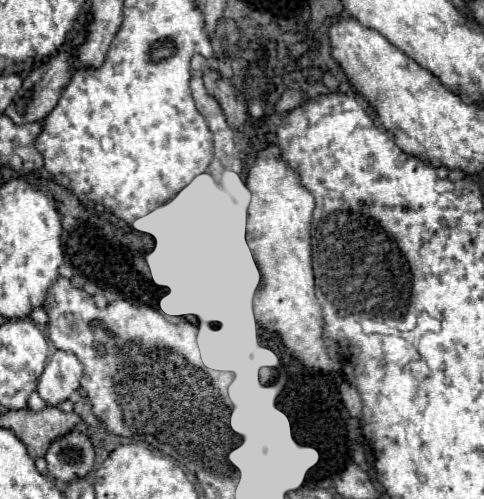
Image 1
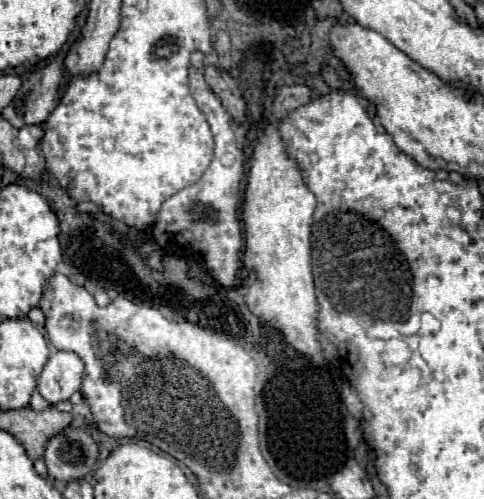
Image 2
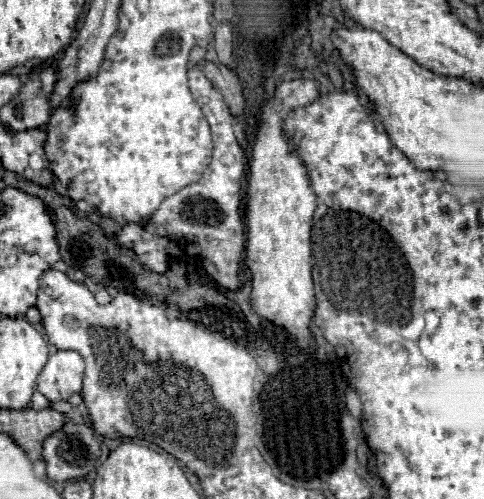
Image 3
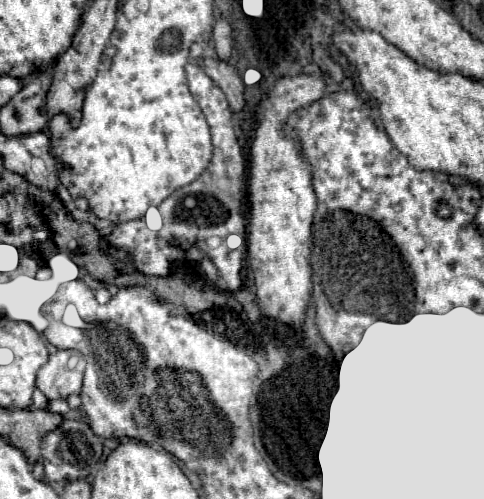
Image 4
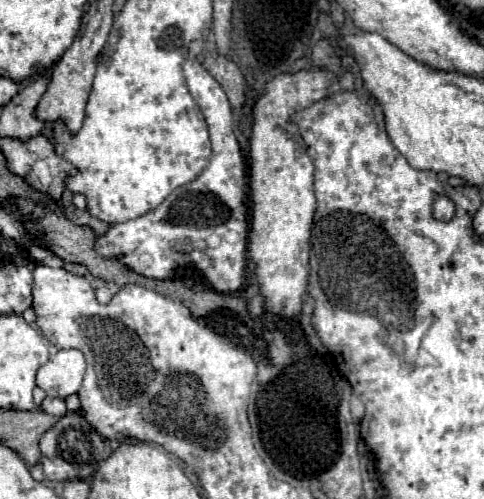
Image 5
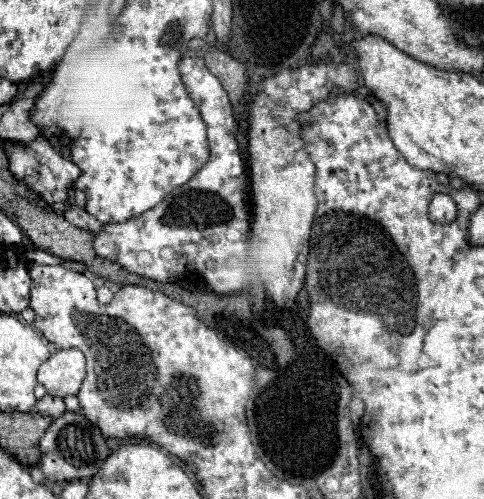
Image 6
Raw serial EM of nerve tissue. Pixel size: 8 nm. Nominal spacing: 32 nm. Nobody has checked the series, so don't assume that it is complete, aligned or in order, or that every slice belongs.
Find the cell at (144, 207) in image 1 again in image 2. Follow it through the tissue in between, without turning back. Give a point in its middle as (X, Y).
(133, 127)

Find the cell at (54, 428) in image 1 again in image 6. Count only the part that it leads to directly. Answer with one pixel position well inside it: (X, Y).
(19, 433)

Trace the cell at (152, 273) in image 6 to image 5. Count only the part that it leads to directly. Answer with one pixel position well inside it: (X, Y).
(204, 224)

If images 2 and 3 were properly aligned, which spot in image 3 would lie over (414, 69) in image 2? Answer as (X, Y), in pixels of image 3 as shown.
(414, 69)

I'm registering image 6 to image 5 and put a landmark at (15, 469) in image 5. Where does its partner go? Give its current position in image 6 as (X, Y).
(15, 469)

